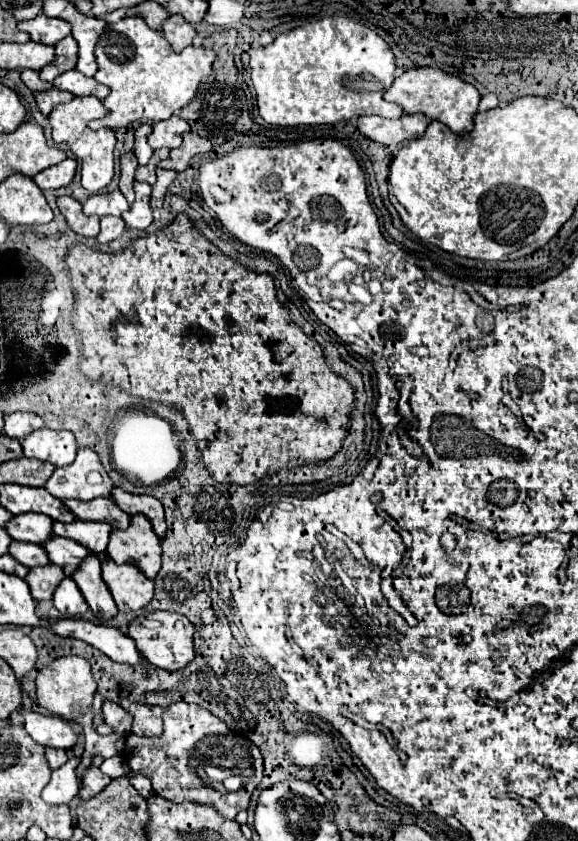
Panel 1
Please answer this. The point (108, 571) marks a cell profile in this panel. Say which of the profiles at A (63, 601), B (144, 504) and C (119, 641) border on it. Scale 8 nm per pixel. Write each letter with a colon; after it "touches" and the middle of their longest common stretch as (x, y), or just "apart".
A: apart
B: apart
C: apart

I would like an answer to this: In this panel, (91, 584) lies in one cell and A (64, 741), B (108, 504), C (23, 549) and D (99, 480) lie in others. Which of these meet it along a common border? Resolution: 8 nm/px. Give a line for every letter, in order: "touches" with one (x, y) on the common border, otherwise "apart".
A: apart
B: apart
C: apart
D: apart

